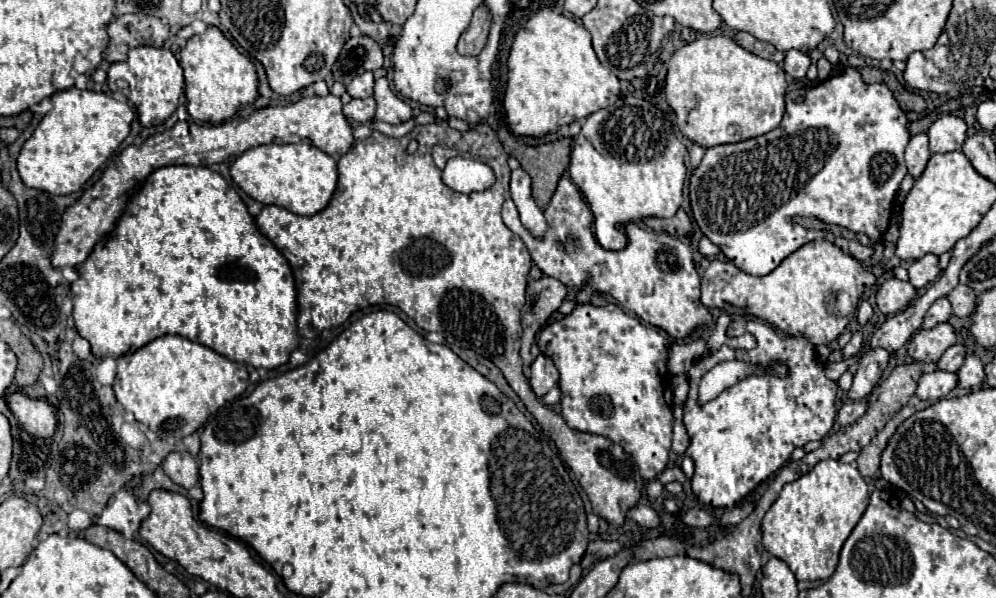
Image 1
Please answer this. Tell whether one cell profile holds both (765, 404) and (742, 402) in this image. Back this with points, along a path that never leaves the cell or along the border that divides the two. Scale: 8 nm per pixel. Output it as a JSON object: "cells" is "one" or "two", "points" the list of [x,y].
{"cells":"one","points":[[743,394]]}

